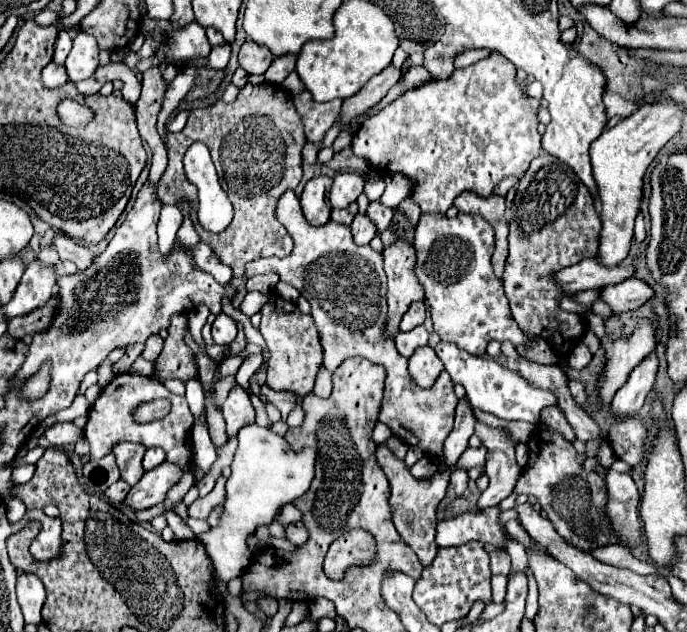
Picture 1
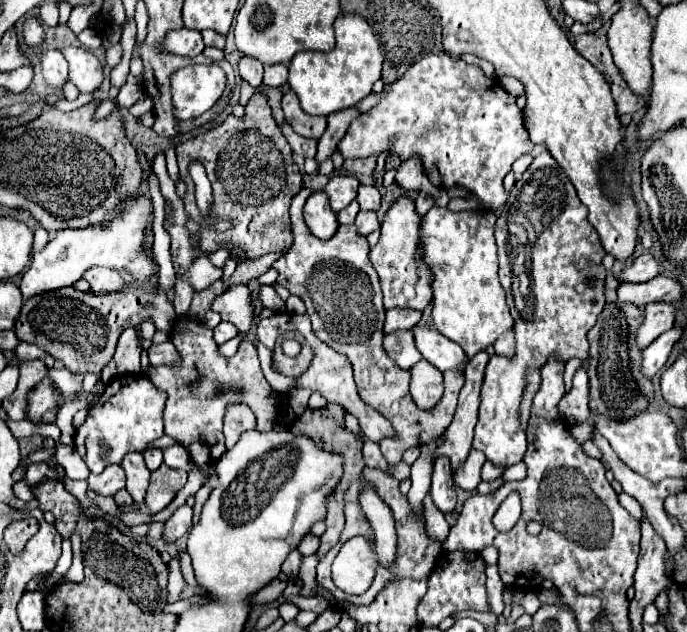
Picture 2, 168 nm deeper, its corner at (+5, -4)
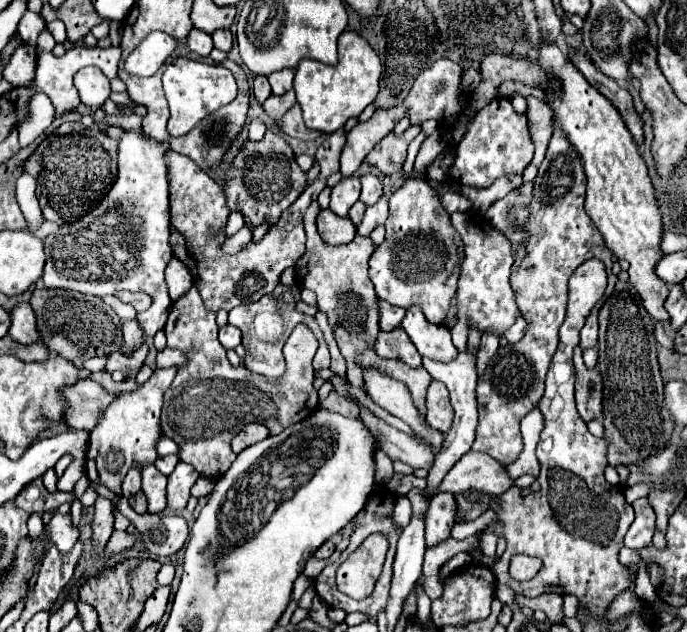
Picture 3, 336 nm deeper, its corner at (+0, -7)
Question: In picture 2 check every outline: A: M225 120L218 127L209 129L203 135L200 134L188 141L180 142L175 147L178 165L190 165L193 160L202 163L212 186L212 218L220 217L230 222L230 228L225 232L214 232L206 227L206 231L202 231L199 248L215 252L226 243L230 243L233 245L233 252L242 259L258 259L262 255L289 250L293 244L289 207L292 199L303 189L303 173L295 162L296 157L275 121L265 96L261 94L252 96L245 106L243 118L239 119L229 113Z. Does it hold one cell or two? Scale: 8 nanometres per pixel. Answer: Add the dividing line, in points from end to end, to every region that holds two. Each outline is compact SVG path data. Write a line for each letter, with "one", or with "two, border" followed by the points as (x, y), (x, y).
A: one

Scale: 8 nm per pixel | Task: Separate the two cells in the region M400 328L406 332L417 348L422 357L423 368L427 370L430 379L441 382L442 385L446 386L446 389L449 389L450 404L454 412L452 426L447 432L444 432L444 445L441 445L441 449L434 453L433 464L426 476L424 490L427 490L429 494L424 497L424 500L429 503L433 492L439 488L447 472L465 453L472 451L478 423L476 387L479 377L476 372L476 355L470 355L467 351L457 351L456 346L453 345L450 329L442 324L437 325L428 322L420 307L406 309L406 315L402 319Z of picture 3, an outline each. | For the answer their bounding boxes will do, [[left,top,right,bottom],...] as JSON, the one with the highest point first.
[[400,307,459,363],[422,351,479,503]]

